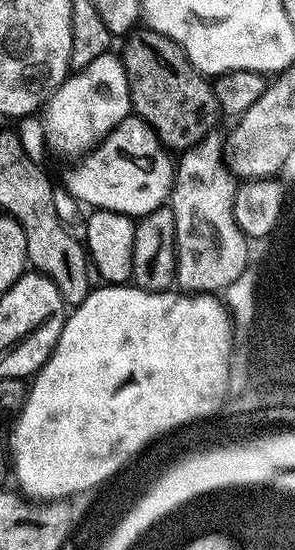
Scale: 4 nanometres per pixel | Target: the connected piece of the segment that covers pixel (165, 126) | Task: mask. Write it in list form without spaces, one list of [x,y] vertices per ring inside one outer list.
[[[149,28],[133,31],[124,43],[120,57],[130,86],[133,113],[155,129],[165,148],[186,151],[213,131],[220,116],[215,89],[186,58],[181,45]]]

